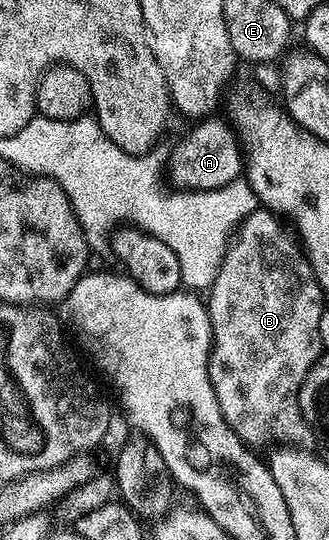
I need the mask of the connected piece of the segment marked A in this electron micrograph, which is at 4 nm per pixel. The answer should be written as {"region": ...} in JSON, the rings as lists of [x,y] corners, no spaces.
{"region":[[[218,116],[202,118],[197,126],[177,147],[168,161],[168,169],[182,190],[218,190],[238,181],[243,174],[243,143],[238,131],[233,130]]]}

